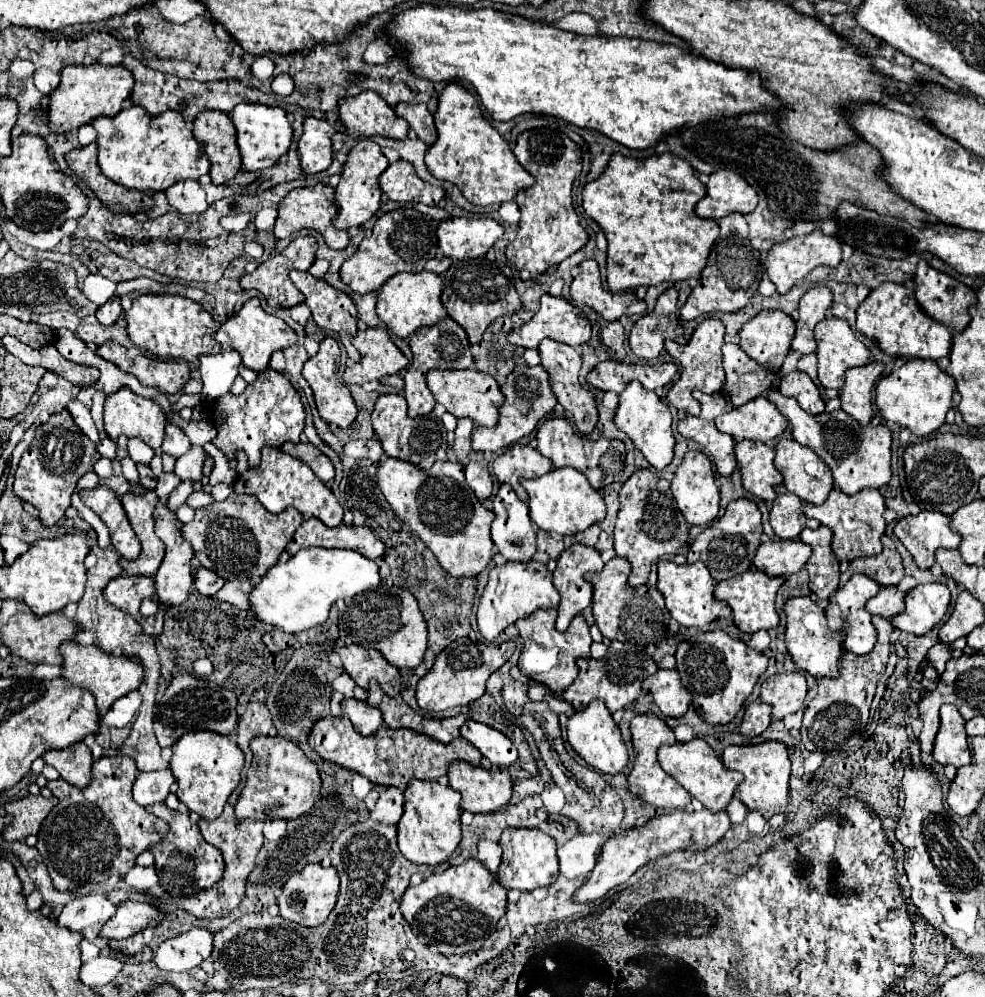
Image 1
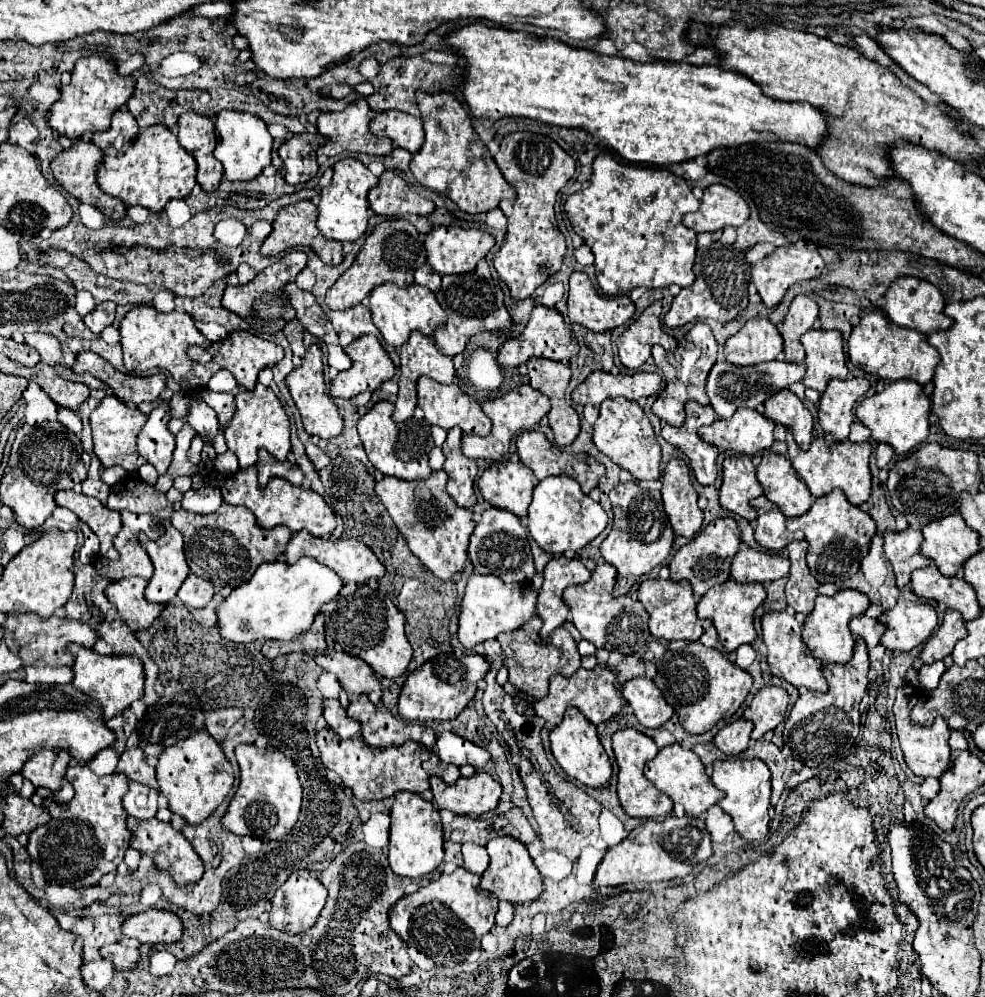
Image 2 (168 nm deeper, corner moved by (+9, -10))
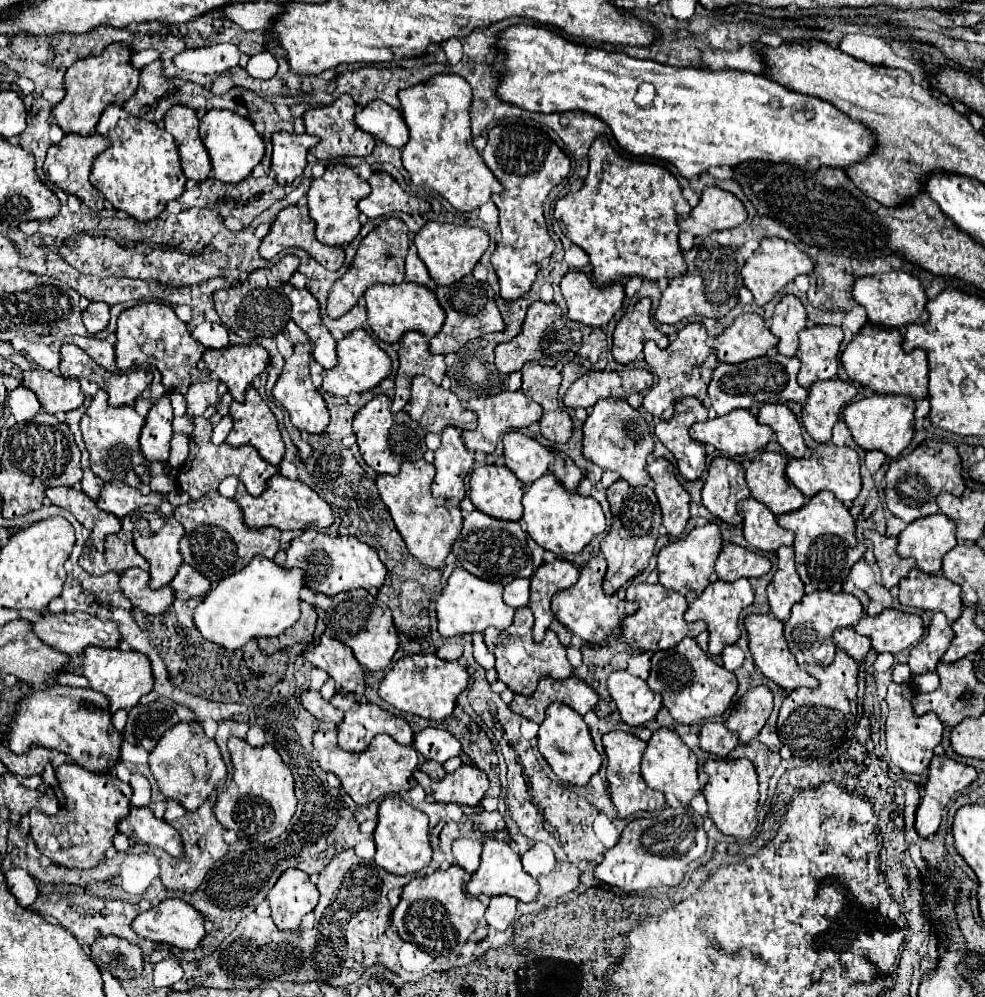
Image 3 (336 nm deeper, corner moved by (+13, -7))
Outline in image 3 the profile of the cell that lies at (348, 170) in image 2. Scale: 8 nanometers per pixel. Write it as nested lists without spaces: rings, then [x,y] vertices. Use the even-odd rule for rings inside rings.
[[[344,164],[330,166],[320,178],[314,178],[310,182],[306,198],[308,198],[310,218],[316,222],[316,238],[330,246],[350,244],[360,232],[360,222],[358,222],[360,212],[356,204],[360,198],[366,198],[368,194],[370,194],[370,184],[364,182],[358,174],[354,174],[352,168]]]

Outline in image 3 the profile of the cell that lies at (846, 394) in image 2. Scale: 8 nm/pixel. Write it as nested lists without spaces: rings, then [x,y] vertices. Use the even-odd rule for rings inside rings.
[[[840,378],[814,382],[802,408],[802,422],[812,440],[824,444],[832,438],[832,426],[840,420],[840,410],[854,396],[856,388]]]

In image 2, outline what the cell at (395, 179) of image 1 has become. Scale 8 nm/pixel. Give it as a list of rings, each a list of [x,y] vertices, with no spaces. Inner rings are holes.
[[[384,171],[380,175],[378,185],[368,193],[368,203],[374,213],[394,219],[410,213],[430,215],[434,211],[434,203],[410,191],[406,181],[394,171]]]

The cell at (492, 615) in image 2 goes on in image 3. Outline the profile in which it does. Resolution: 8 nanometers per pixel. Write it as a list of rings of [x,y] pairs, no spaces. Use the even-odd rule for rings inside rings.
[[[456,566],[454,572],[450,574],[448,582],[444,584],[442,592],[434,600],[440,636],[452,638],[452,636],[460,636],[460,634],[484,632],[490,626],[494,626],[498,630],[504,630],[506,626],[510,626],[516,610],[502,602],[502,592],[504,592],[502,584],[480,580],[480,578],[468,574],[464,568]]]

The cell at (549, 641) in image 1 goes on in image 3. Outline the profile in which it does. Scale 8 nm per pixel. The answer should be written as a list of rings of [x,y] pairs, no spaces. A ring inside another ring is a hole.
[[[518,618],[506,630],[488,628],[484,632],[484,642],[486,642],[488,650],[496,656],[498,680],[502,680],[516,694],[530,696],[536,690],[536,684],[542,676],[550,676],[554,680],[564,680],[564,678],[570,678],[570,674],[572,674],[572,666],[566,658],[566,648],[560,644],[556,634],[552,630],[546,630],[544,640],[540,644],[536,644],[532,640],[532,624],[526,622],[524,618]]]

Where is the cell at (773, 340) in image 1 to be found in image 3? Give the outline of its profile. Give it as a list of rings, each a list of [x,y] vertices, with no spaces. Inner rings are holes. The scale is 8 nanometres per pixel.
[[[740,314],[732,326],[714,338],[714,352],[720,362],[738,364],[764,356],[770,348],[776,348],[778,338],[770,332],[764,318],[758,314]]]

